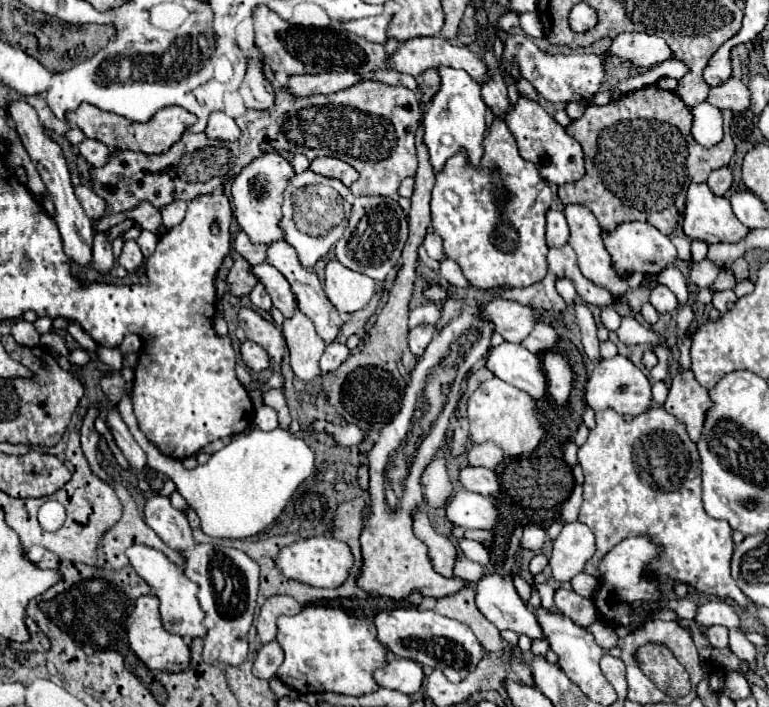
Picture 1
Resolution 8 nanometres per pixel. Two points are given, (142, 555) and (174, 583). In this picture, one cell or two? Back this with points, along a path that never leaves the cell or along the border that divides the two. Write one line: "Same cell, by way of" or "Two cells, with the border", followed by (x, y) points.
Same cell, by way of (159, 568)

